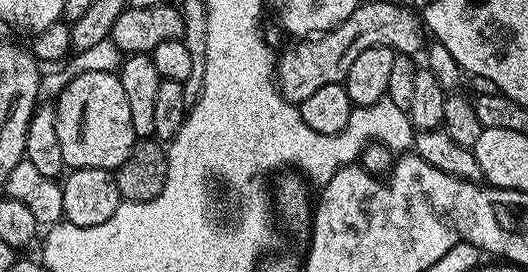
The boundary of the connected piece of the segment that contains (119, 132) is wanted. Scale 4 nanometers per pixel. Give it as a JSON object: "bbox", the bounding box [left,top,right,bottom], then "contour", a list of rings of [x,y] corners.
{"bbox":[54,69,137,170],"contour":[[[93,69],[74,74],[58,95],[54,111],[55,131],[66,168],[103,168],[117,170],[130,156],[137,142],[128,108],[127,93],[118,74]]]}

